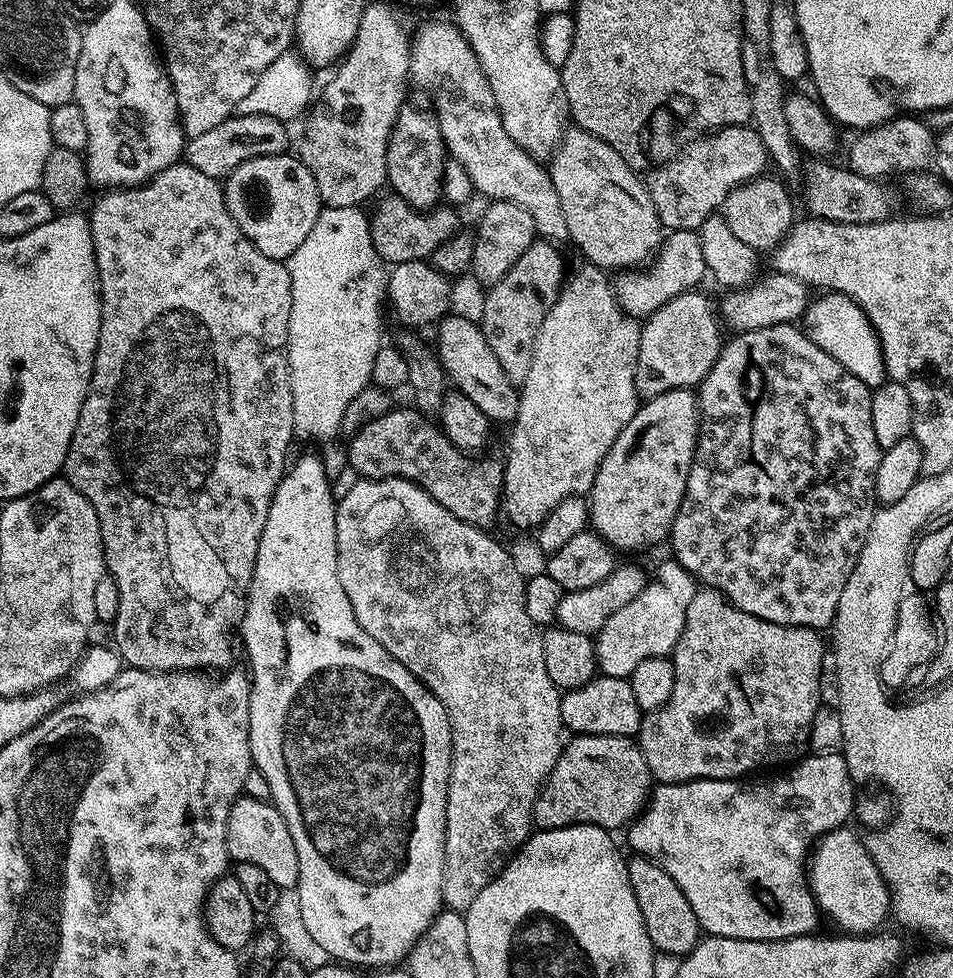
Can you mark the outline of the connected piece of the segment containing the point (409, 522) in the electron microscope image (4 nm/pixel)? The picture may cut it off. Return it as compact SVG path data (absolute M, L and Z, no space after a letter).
M390 476L387 480L370 480L367 478L357 479L357 484L345 494L336 504L336 576L342 578L342 590L344 591L344 599L350 602L352 614L358 618L360 630L364 632L369 640L378 642L378 646L382 646L391 656L396 659L402 666L406 666L406 670L410 674L414 674L417 680L421 680L425 689L431 695L438 698L438 702L442 702L442 706L448 715L448 721L452 727L452 769L450 770L450 778L448 779L448 801L446 802L446 830L444 831L444 869L442 870L442 898L444 899L443 907L453 912L461 914L468 911L470 902L474 902L474 898L478 898L478 894L482 894L482 890L486 890L486 886L494 877L504 869L505 864L516 855L516 851L526 843L529 836L534 831L532 822L532 807L536 805L536 796L540 793L540 787L544 785L544 780L550 774L550 770L554 770L554 766L560 757L560 749L562 747L558 738L558 730L561 728L560 723L560 697L561 689L557 688L554 682L550 682L550 674L546 674L546 662L542 659L542 642L540 641L542 632L537 624L530 618L530 614L526 614L526 598L524 597L524 586L526 583L525 573L520 573L518 565L512 561L512 556L483 528L475 528L472 524L462 522L462 518L458 518L454 514L450 514L450 510L446 510L426 491L425 488L419 488L417 484L413 484L411 480L402 480L398 476Z

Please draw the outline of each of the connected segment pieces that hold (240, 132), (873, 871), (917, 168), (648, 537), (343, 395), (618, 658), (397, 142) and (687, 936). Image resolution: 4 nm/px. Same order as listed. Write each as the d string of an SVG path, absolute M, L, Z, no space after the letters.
M233 114L229 120L222 122L222 126L214 126L214 130L206 130L206 134L191 137L182 156L190 166L194 166L194 170L202 170L202 174L207 176L224 178L250 158L287 153L288 128L289 125L278 118L262 114Z
M851 827L835 828L832 832L820 837L810 852L810 863L806 868L808 889L816 900L816 907L824 912L837 924L839 931L844 934L872 934L881 927L892 908L892 894L888 890L888 883L882 878L874 858L868 852L868 845L851 832Z
M905 114L884 124L875 124L873 128L863 129L848 152L847 167L871 180L888 178L884 176L892 176L895 172L920 174L931 169L936 155L936 136L920 120L923 119Z
M675 388L666 394L645 399L637 408L634 418L626 422L626 430L614 438L614 446L606 454L590 493L590 524L595 532L613 549L625 548L636 552L648 548L667 537L672 523L682 506L690 466L696 453L696 439L700 437L700 401L690 388Z
M323 207L319 212L318 221L314 224L314 229L310 230L310 234L306 236L306 241L302 242L294 254L288 256L286 261L287 270L290 274L291 280L290 323L287 326L287 354L288 368L291 370L291 397L294 403L294 434L297 439L302 438L306 440L308 438L312 438L314 440L330 440L337 434L337 432L339 434L341 428L343 427L345 412L349 409L350 403L358 396L358 394L361 393L362 389L369 387L369 384L371 383L374 358L378 358L378 350L382 346L382 340L380 340L380 300L382 304L382 301L386 296L386 261L384 261L384 259L378 254L378 250L374 250L371 221L369 220L367 214L365 216L363 212L364 210L361 207Z
M668 558L665 564L658 565L656 577L653 580L651 577L645 583L642 594L638 594L634 602L626 602L618 614L610 614L607 622L595 633L599 671L606 676L628 678L640 663L646 662L646 658L671 657L684 629L686 610L690 610L690 602L694 602L697 591L696 577L676 563L675 559Z
M412 99L405 103L396 116L386 150L387 187L417 210L431 210L441 203L446 163L444 139L435 111L425 101L424 104Z
M633 855L628 860L630 886L634 886L634 898L638 898L638 910L642 910L642 918L646 922L646 934L650 938L653 949L657 953L683 958L691 952L693 946L701 939L702 929L694 910L690 910L690 902L686 902L686 894L678 890L678 882L649 860L647 856Z

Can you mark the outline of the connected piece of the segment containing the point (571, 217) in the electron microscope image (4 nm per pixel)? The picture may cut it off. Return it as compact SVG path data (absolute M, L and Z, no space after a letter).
M569 127L550 157L550 171L554 190L558 190L558 202L562 202L562 214L566 214L568 240L576 243L577 250L584 255L581 257L587 263L605 270L636 270L647 265L659 252L666 232L658 218L658 210L650 198L645 181L636 177L639 176L637 169L631 168L622 154L614 150L614 146L602 142L602 138L584 128Z

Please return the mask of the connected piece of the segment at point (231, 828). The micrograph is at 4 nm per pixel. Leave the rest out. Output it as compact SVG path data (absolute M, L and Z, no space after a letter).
M243 794L237 796L228 819L228 854L236 862L254 862L262 866L281 890L295 889L298 883L298 850L294 838L290 838L288 823L275 804L267 800L255 800Z

